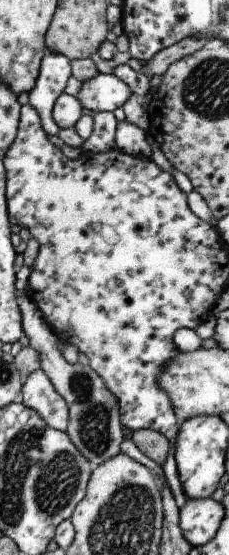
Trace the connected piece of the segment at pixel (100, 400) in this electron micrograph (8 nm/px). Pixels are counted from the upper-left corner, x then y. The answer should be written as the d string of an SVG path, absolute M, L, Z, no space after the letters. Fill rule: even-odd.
M18 295L23 333L29 339L29 345L39 351L41 370L50 378L54 389L64 398L69 409L69 422L66 433L80 453L91 463L99 466L121 452L124 441L118 400L106 387L104 380L90 366L69 364L58 345L57 335L43 318L42 312L28 295Z

